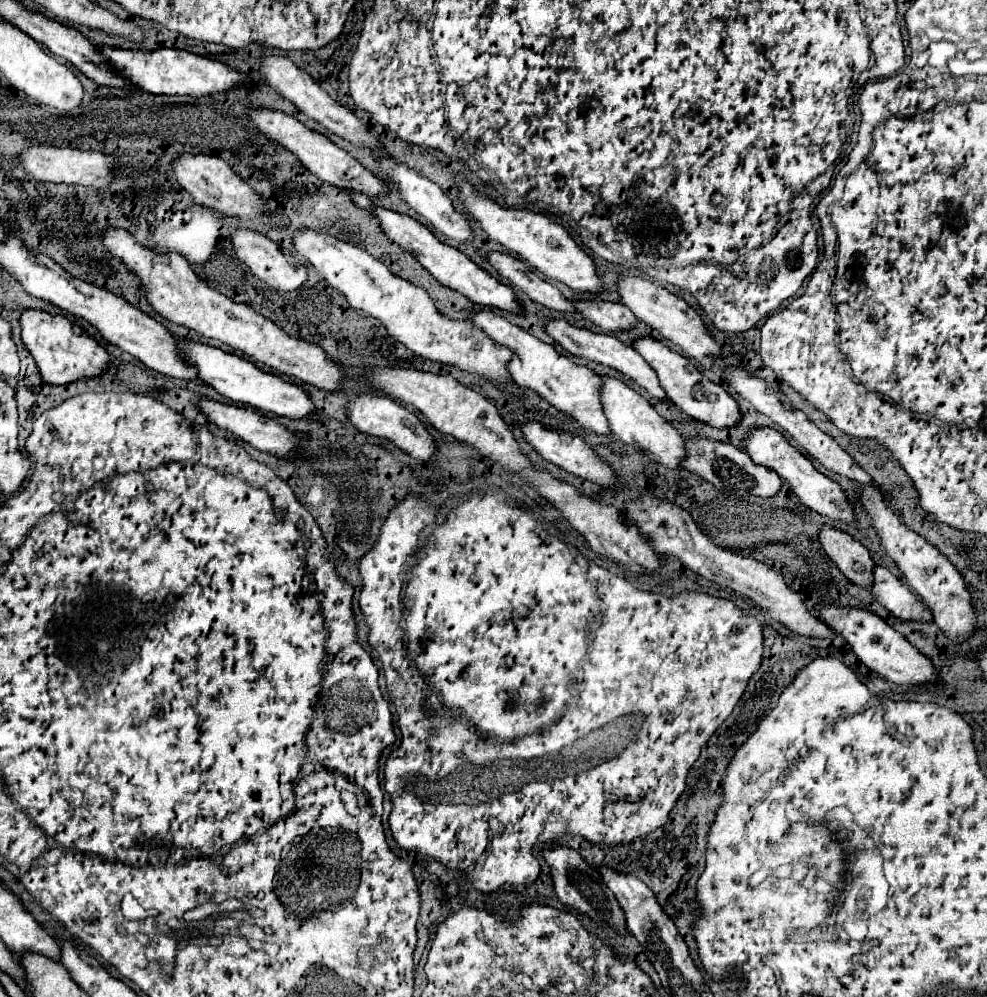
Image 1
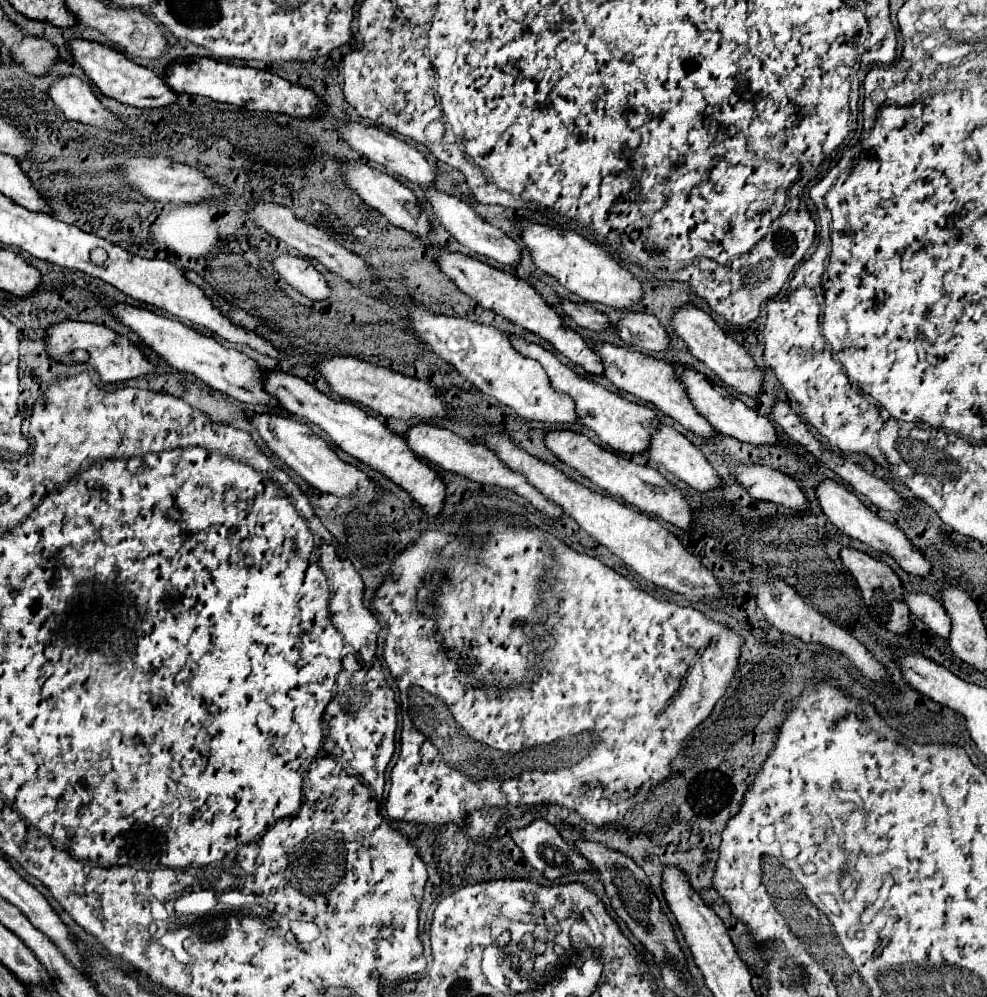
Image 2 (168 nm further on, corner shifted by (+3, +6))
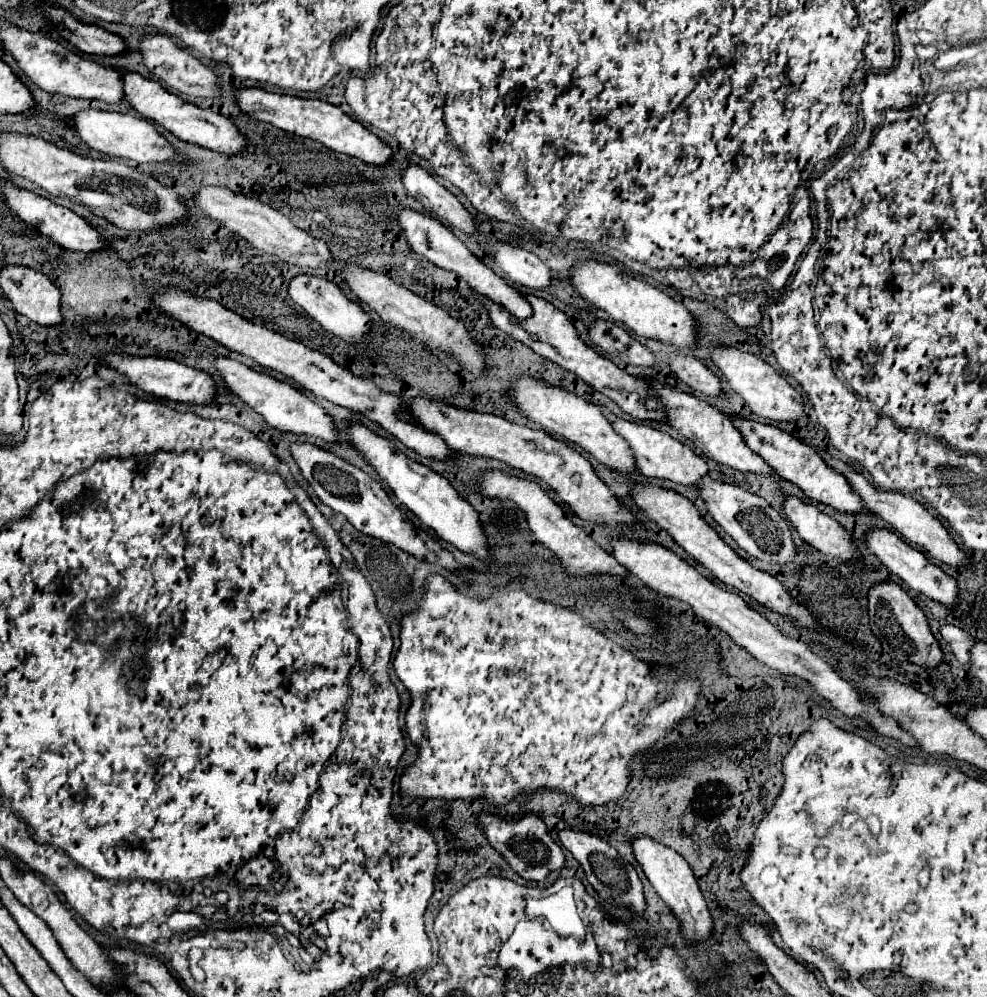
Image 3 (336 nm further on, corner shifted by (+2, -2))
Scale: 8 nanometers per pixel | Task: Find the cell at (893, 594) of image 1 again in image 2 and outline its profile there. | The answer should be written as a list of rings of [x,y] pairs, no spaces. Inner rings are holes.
[[[905,594],[905,602],[909,604],[911,614],[915,618],[923,620],[943,640],[949,640],[951,622],[949,622],[949,616],[945,614],[945,608],[939,600],[935,600],[929,594]]]

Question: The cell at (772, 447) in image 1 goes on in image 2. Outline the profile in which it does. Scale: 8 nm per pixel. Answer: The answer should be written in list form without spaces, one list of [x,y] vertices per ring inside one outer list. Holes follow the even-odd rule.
[[[825,480],[819,488],[817,488],[817,500],[823,508],[823,514],[829,518],[831,524],[835,524],[841,532],[845,532],[847,536],[863,542],[863,544],[869,544],[873,550],[879,550],[879,552],[885,552],[889,554],[891,558],[897,560],[897,564],[907,572],[907,574],[913,574],[913,576],[929,576],[931,572],[931,562],[925,558],[925,554],[915,548],[911,544],[911,540],[891,522],[887,520],[881,520],[877,514],[873,514],[853,492],[849,492],[845,486],[841,486],[839,482],[835,480]]]

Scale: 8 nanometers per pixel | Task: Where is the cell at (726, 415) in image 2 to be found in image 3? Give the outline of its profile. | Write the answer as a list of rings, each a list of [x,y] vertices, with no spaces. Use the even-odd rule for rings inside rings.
[[[732,414],[730,416],[734,428],[742,434],[746,446],[758,454],[768,466],[774,468],[774,472],[790,482],[794,482],[796,486],[800,486],[804,490],[804,494],[812,500],[818,500],[822,504],[828,504],[832,508],[838,508],[842,512],[866,512],[866,508],[862,506],[860,498],[850,490],[850,484],[846,482],[846,478],[842,478],[842,474],[830,470],[816,454],[816,450],[804,442],[800,442],[798,438],[790,436],[788,432],[782,432],[780,428],[772,426],[772,424],[762,424],[750,418],[744,418],[740,414]]]

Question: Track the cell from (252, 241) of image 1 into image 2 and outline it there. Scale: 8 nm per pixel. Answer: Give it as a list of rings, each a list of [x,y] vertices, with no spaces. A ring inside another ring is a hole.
[[[277,256],[273,260],[273,268],[283,276],[283,280],[287,280],[287,284],[311,300],[327,300],[331,294],[325,276],[317,272],[309,260],[297,256]]]

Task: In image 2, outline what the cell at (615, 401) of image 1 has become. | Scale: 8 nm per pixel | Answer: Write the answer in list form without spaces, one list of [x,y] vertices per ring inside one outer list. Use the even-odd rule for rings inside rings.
[[[661,426],[651,440],[647,458],[661,462],[669,472],[673,472],[679,480],[689,484],[699,492],[719,490],[723,486],[721,476],[707,462],[699,448],[695,448],[683,434],[675,428]]]

